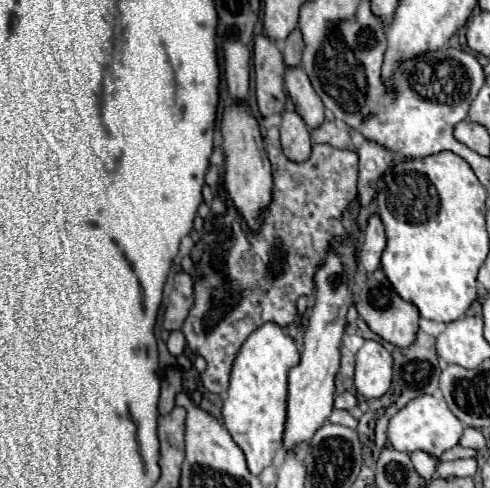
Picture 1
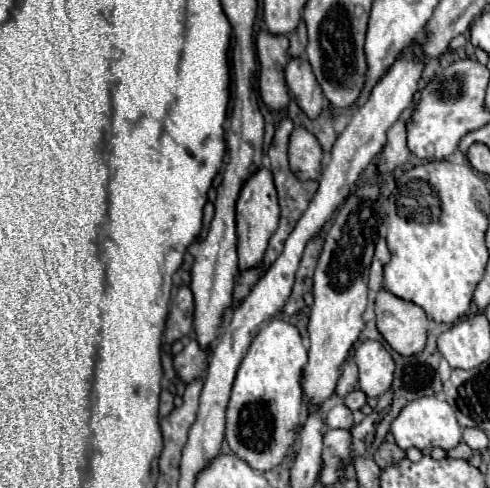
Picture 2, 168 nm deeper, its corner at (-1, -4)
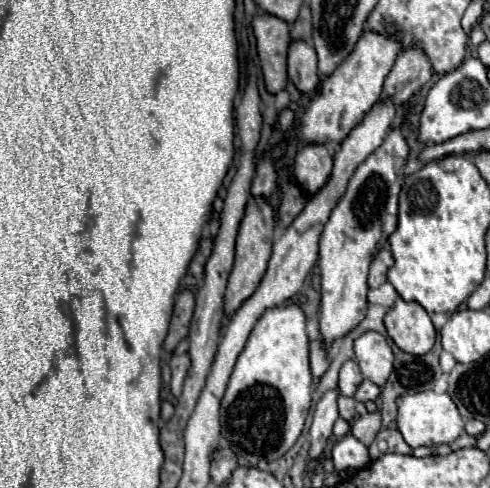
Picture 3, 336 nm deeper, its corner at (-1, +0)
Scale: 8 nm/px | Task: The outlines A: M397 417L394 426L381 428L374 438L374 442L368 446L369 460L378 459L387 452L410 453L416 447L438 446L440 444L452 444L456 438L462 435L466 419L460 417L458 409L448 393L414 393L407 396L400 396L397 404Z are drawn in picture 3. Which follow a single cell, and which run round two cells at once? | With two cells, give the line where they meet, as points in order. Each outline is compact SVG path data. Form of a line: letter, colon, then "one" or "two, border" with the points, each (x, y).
A: two, border (393, 426), (402, 437), (412, 449)

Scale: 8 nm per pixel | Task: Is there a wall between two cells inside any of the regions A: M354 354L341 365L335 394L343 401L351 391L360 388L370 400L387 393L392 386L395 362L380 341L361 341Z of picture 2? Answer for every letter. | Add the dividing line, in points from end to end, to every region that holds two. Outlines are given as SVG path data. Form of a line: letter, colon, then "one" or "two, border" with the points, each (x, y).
A: two, border (350, 358), (357, 367), (359, 387)

